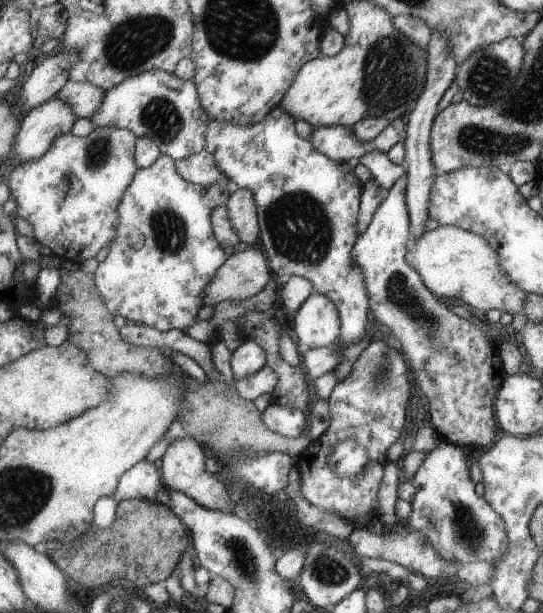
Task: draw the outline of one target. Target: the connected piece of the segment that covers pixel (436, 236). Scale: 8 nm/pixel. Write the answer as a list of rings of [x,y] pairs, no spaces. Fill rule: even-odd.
[[[440,226],[411,241],[408,252],[413,257],[411,266],[438,298],[455,298],[483,312],[497,309],[512,315],[523,313],[526,293],[519,290],[519,286],[515,286],[507,274],[503,274],[497,260],[499,256],[483,236],[455,226]]]

